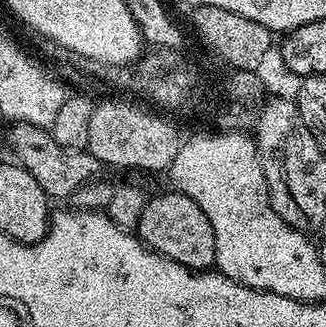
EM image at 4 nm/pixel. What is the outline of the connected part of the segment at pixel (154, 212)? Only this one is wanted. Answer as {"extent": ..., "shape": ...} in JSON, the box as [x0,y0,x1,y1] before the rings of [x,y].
{"extent":[136,193,216,270],"shape":[[[169,193],[147,197],[136,229],[138,237],[157,254],[176,260],[176,264],[184,264],[189,270],[211,269],[216,256],[216,236],[212,236],[208,216],[204,216],[200,204],[186,194]]]}

